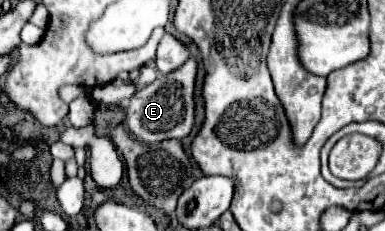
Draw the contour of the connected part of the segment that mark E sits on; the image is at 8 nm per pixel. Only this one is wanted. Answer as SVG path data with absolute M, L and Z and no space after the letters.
M189 57L179 69L157 77L151 85L139 89L127 107L127 127L129 131L145 141L155 143L163 139L185 139L195 125L195 79L197 79L197 59Z

